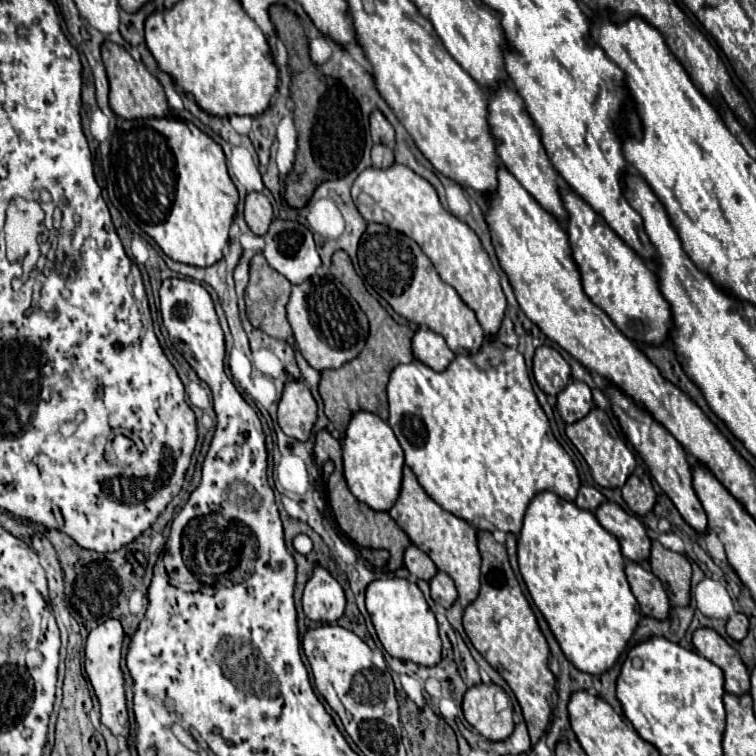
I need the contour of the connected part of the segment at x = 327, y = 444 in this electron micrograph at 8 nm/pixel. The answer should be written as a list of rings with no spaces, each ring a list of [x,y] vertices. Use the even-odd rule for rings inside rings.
[[[321,430],[317,434],[315,452],[325,452],[333,462],[339,462],[341,460],[341,444],[327,430]]]

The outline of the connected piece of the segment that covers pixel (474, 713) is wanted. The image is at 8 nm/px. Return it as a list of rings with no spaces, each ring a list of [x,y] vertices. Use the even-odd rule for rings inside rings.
[[[479,684],[469,688],[463,698],[463,712],[467,722],[491,742],[507,740],[515,728],[511,708],[503,712],[495,710],[493,696],[497,690],[499,686],[495,684]]]

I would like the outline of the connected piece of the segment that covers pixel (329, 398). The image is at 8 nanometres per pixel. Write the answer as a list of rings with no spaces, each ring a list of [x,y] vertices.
[[[339,250],[339,252],[333,254],[331,274],[359,302],[359,306],[367,314],[369,326],[371,326],[369,340],[367,340],[363,352],[355,360],[347,362],[339,370],[325,370],[323,376],[321,376],[321,382],[319,382],[319,392],[321,392],[321,398],[325,402],[325,414],[333,422],[335,430],[343,436],[345,428],[347,428],[347,424],[349,424],[349,420],[351,420],[351,416],[355,412],[365,410],[365,412],[373,412],[379,418],[387,420],[387,416],[389,416],[389,408],[387,408],[387,380],[389,380],[391,370],[397,364],[409,364],[409,362],[413,362],[413,352],[411,352],[413,330],[409,326],[397,324],[387,314],[387,310],[365,290],[365,284],[357,276],[357,272],[355,272],[355,268],[351,264],[351,258],[343,250]]]

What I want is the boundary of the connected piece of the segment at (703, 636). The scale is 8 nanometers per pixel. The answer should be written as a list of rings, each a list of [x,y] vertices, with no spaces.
[[[701,628],[693,634],[693,644],[701,656],[717,664],[725,674],[725,690],[735,696],[749,692],[749,670],[745,668],[739,652],[731,648],[715,630]]]

